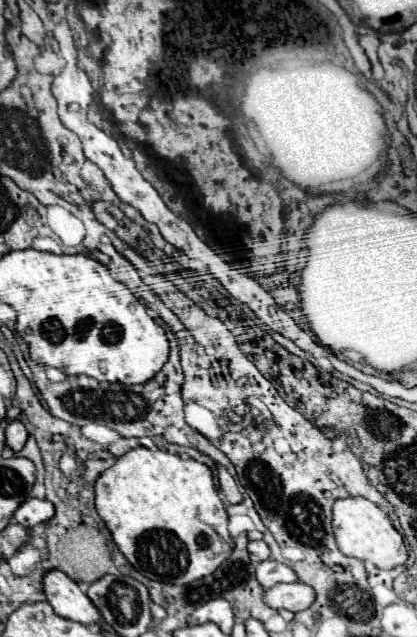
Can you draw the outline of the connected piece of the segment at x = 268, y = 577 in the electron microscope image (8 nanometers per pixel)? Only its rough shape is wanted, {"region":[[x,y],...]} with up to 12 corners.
{"region":[[262,561],[256,577],[264,589],[278,583],[296,581],[296,573],[288,565]]}

